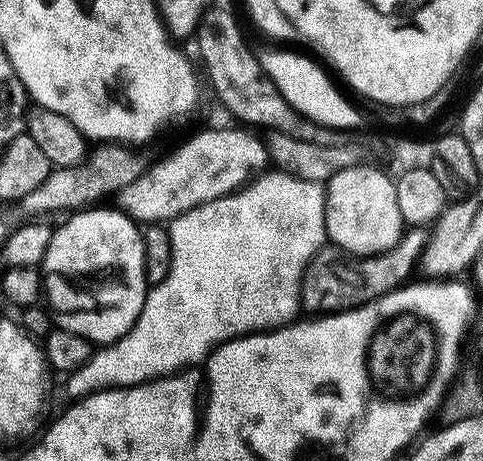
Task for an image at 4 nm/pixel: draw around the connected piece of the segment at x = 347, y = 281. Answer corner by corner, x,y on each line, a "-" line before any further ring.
411,227
404,230
397,245
393,249
384,251
382,255
368,255
360,262
358,258
348,257
338,249
321,249
309,261
309,265
303,274
303,283
299,286
299,301
304,312
315,317
330,315
337,311
350,311
353,307
359,307
363,303
368,303
370,299
375,299
379,295
384,295
387,291
393,291
396,287
404,286
408,282
407,274
411,271
411,266
416,266
423,252
423,246
427,243
428,232
421,227

